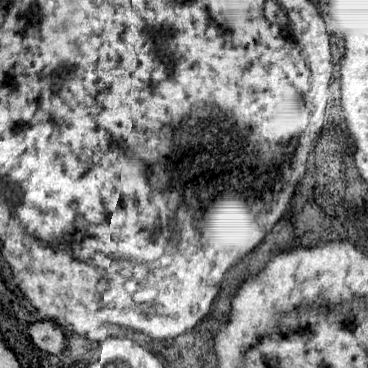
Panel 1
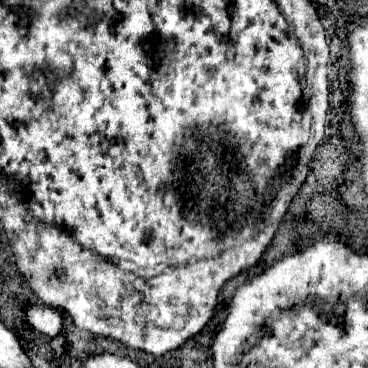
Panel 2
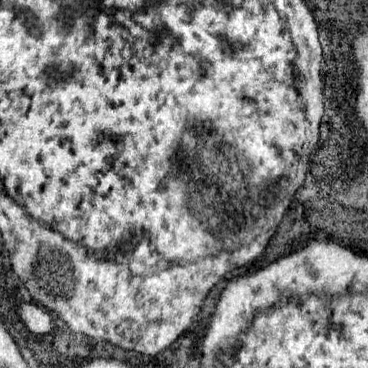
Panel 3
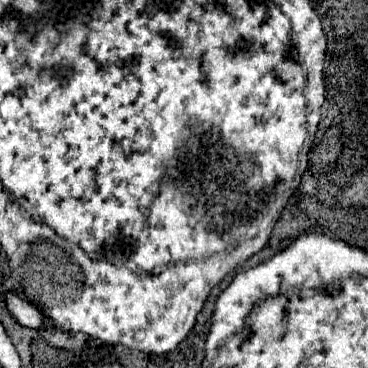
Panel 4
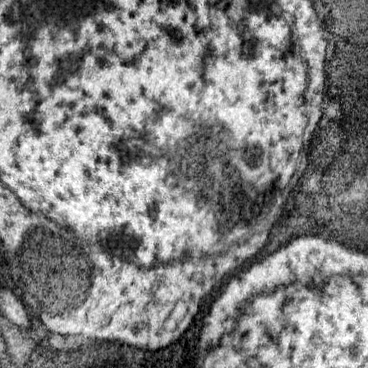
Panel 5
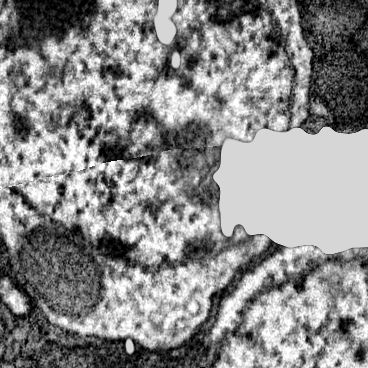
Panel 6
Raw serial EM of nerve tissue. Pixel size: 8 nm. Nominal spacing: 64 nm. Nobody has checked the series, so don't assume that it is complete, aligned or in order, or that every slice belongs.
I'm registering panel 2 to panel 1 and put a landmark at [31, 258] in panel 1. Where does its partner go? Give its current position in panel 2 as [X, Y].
[43, 246]

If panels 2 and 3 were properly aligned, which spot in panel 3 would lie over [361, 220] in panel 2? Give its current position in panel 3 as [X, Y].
[364, 223]

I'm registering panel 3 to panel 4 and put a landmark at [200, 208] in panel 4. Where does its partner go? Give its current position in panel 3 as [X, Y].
[199, 206]

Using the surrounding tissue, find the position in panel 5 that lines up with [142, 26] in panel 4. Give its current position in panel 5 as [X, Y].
[147, 21]

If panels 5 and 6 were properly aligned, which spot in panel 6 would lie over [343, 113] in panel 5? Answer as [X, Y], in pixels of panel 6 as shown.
[330, 117]

